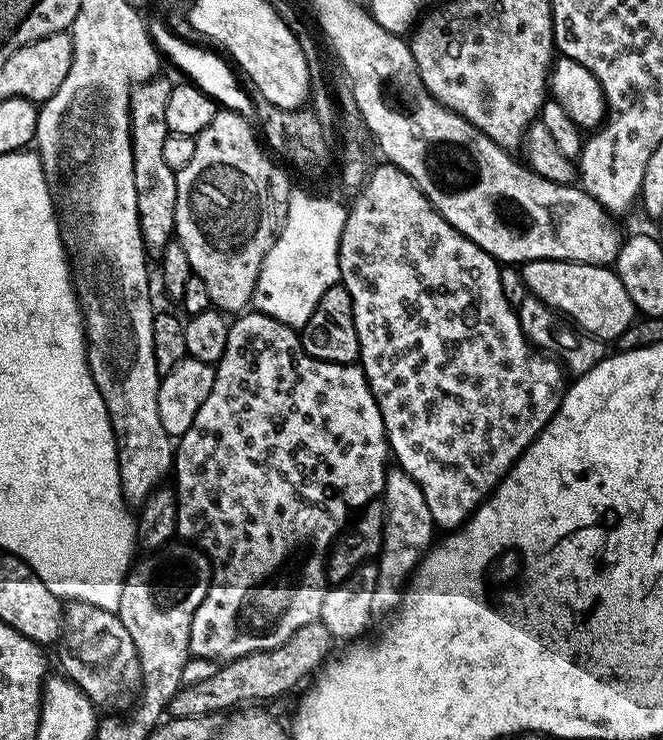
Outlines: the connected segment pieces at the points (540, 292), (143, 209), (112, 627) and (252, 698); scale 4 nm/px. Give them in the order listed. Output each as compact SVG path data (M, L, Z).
M531 260L523 264L520 273L531 295L546 302L546 306L571 321L581 333L597 340L615 342L638 320L634 302L626 294L626 286L622 286L615 267L573 260Z
M153 78L135 85L130 98L130 134L132 135L132 149L134 150L134 190L138 190L138 218L140 219L140 233L144 239L145 249L149 253L158 254L174 238L176 230L176 203L178 202L178 186L176 185L177 169L166 166L166 157L162 154L162 146L168 137L168 123L166 122L166 102L170 102L173 81Z
M81 600L65 603L64 632L58 641L59 648L59 671L76 684L97 709L115 709L112 708L115 704L124 704L137 695L141 687L138 650L134 650L130 633L122 626L117 613Z
M320 619L310 622L302 626L302 630L294 630L294 634L290 634L290 638L286 638L286 642L282 642L280 648L239 656L237 660L221 663L212 678L205 678L193 685L181 686L174 698L170 698L166 709L167 715L171 718L215 716L249 702L268 702L264 700L272 700L291 688L299 689L320 665L329 659L332 647L334 641L330 630L326 630Z

